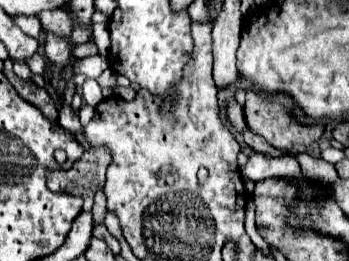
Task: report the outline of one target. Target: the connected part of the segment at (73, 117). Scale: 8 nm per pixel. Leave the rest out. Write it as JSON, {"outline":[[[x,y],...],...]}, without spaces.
{"outline":[[[62,105],[58,111],[58,123],[64,125],[68,131],[72,131],[78,139],[82,139],[82,125],[78,121],[78,111],[74,111],[70,105]]]}

